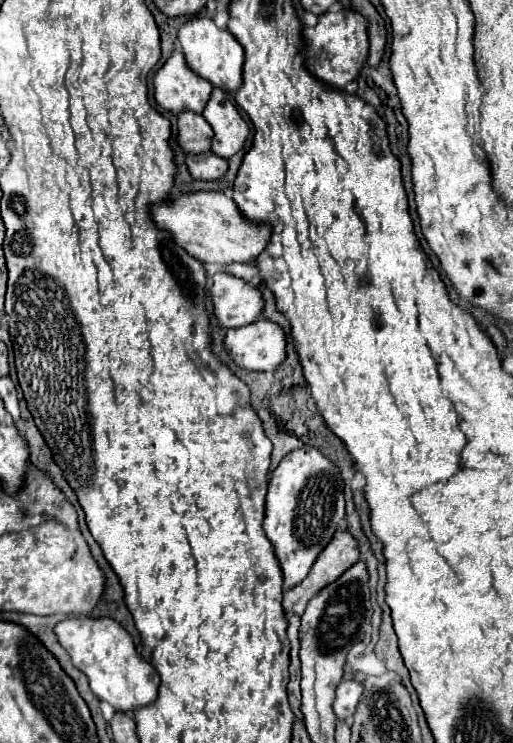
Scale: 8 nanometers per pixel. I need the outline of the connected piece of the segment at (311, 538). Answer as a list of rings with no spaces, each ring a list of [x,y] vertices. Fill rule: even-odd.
[[[316,447],[294,449],[272,471],[266,495],[264,531],[272,541],[284,571],[284,587],[298,585],[314,565],[318,553],[330,543],[344,517],[344,481],[340,469]]]

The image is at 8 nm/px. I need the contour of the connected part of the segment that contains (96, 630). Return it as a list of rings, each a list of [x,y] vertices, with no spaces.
[[[72,617],[54,627],[58,643],[70,653],[72,663],[88,677],[90,689],[98,699],[108,701],[116,711],[132,711],[156,699],[160,677],[134,647],[132,635],[110,617]]]

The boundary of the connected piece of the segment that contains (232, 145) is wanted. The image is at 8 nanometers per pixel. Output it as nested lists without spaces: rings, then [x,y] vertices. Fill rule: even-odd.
[[[222,89],[212,91],[210,101],[202,115],[214,129],[214,139],[212,139],[214,155],[228,159],[244,147],[246,137],[250,133],[248,123],[242,119],[236,105],[226,97]]]

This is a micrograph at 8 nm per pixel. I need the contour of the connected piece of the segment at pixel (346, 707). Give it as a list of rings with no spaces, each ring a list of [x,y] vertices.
[[[342,681],[336,689],[336,701],[334,701],[334,713],[338,719],[350,719],[356,711],[356,705],[360,703],[364,693],[362,681]]]

